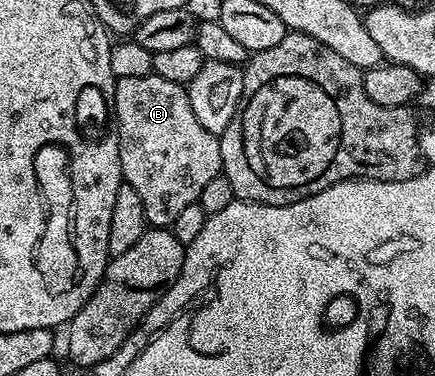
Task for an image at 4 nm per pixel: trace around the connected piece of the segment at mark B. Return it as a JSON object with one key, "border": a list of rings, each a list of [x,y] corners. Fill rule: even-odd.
{"border":[[[153,74],[144,78],[115,79],[112,116],[114,120],[118,119],[116,135],[124,183],[136,190],[149,227],[170,228],[186,207],[198,203],[204,186],[208,186],[212,178],[222,175],[218,136],[200,126],[200,118],[196,118],[192,110],[189,91],[183,85]]]}

